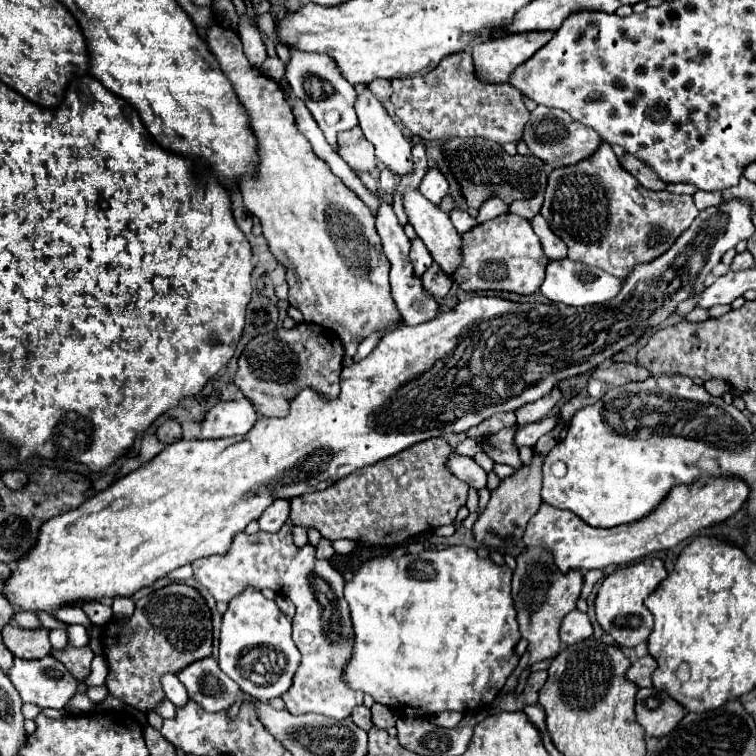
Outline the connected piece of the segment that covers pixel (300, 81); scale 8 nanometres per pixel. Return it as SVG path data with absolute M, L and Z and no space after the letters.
M289 49L291 57L285 67L285 77L293 89L293 93L307 105L311 115L315 117L319 129L323 131L327 143L337 151L337 133L345 129L353 129L357 125L357 115L353 109L355 101L355 89L345 77L341 77L341 71L333 57L319 55L319 53L307 53L301 49Z

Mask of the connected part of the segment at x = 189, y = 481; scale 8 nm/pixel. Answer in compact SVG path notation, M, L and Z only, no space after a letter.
M731 197L729 201L723 201L721 205L717 207L707 207L703 211L699 211L697 219L691 223L689 229L685 229L679 239L671 245L669 251L665 251L663 255L659 255L657 259L649 261L649 263L643 263L643 265L637 265L633 269L633 273L629 273L629 277L623 281L623 287L621 291L609 299L607 303L601 303L601 305L593 305L593 307L581 307L581 309L573 309L573 307L561 307L561 305L543 305L543 303L515 303L515 301L509 301L509 299L503 299L503 297L487 297L487 295L475 295L475 297L469 297L465 299L463 303L455 305L451 311L445 311L441 313L439 317L431 319L431 321L425 321L417 327L407 327L407 325L399 325L395 329L389 329L383 339L377 343L377 347L361 361L357 363L351 363L343 369L343 375L341 375L341 393L339 397L335 399L327 399L323 393L315 391L315 389L301 389L291 401L289 401L289 413L285 417L259 417L257 423L253 425L253 429L247 433L247 435L241 435L241 437L231 437L231 439L209 439L209 441L187 441L187 439L179 439L171 445L167 445L157 457L153 457L151 461L143 463L141 467L137 467L135 471L131 471L129 475L117 479L113 485L109 485L105 491L93 495L91 499L87 499L81 507L69 511L69 513L63 513L63 515L57 515L53 519L49 519L45 523L45 527L41 527L41 533L39 533L39 541L37 545L19 561L19 565L13 569L11 577L7 579L5 583L5 597L17 607L17 611L55 611L59 609L61 605L67 605L67 603L77 603L77 601L101 601L105 597L113 599L113 597L119 597L119 595L133 595L137 593L141 587L147 587L151 585L153 581L157 581L159 577L165 577L169 571L177 569L177 567L183 567L187 563L193 563L195 559L201 559L201 557L209 557L209 555L223 555L227 553L229 545L231 545L231 539L241 533L251 521L257 521L261 517L261 513L265 511L265 507L269 507L275 499L293 499L293 497L299 497L299 495L307 495L307 493L313 493L313 491L321 491L321 489L327 489L329 485L333 485L335 481L339 481L341 477L347 477L351 475L353 471L357 469L363 469L365 465L373 465L381 459L387 459L391 455L397 455L405 449L409 449L411 445L419 443L419 441L425 441L425 439L433 439L433 437L443 437L447 433L465 433L469 431L471 427L479 425L481 421L485 421L487 417L495 415L495 413L501 413L501 411L515 411L519 407L523 407L525 403L531 403L531 401L537 401L541 397L545 397L547 393L551 393L551 389L563 381L563 379L569 379L569 377L575 377L575 375L581 375L589 369L595 369L599 365L603 365L605 361L609 361L615 353L627 349L629 345L633 345L637 341L637 335L645 333L647 329L653 329L655 325L659 325L661 321L665 321L673 311L675 307L685 301L693 289L697 285L703 285L707 275L713 271L713 267L721 261L721 257L729 251L729 249L735 249L735 245L739 241L747 241L751 235L753 235L753 223L751 223L751 215L753 215L753 209L747 201L743 199L737 199L737 197Z

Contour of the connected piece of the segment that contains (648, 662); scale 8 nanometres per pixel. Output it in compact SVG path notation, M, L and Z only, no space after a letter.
M645 655L631 665L631 669L627 671L627 677L639 687L651 687L651 675L655 669L657 669L655 659L651 655Z

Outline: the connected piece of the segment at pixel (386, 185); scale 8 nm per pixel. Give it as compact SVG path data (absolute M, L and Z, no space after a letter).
M383 169L381 171L381 175L379 175L379 185L381 185L381 189L385 191L385 193L393 193L393 189L395 189L395 175L389 171L389 169Z

